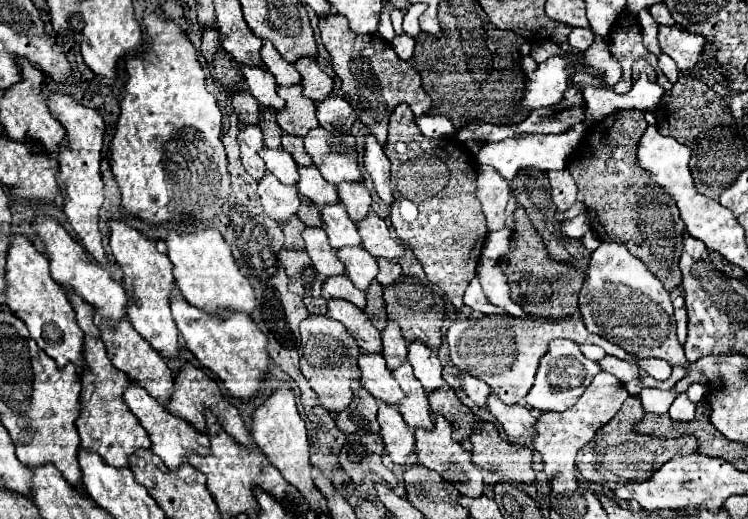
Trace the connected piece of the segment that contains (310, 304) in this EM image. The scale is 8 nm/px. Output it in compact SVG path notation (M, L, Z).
M303 298L303 304L305 308L311 312L311 314L327 314L327 300L325 298Z

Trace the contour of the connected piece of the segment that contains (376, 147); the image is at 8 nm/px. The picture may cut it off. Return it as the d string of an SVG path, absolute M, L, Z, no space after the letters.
M373 134L365 136L365 156L363 156L363 164L365 170L369 172L373 184L375 184L375 192L379 194L379 198L385 204L393 204L393 192L389 186L389 160L383 154L383 146L375 140Z

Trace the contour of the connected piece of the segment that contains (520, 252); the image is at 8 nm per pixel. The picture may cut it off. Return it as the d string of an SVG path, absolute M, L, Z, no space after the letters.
M521 208L515 210L515 230L511 234L509 254L505 254L505 258L499 260L499 266L505 272L505 276L509 278L511 300L519 302L519 306L527 314L531 314L535 318L559 320L559 318L569 318L577 312L577 298L579 298L579 290L585 280L585 270L553 260L547 254L547 248L545 248L541 236L537 234L537 230L529 222L525 210L521 210Z

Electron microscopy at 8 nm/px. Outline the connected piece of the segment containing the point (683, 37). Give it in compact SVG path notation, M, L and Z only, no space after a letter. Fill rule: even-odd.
M659 26L659 46L663 54L671 56L679 70L691 70L705 46L705 38L699 34L687 34L681 28Z

